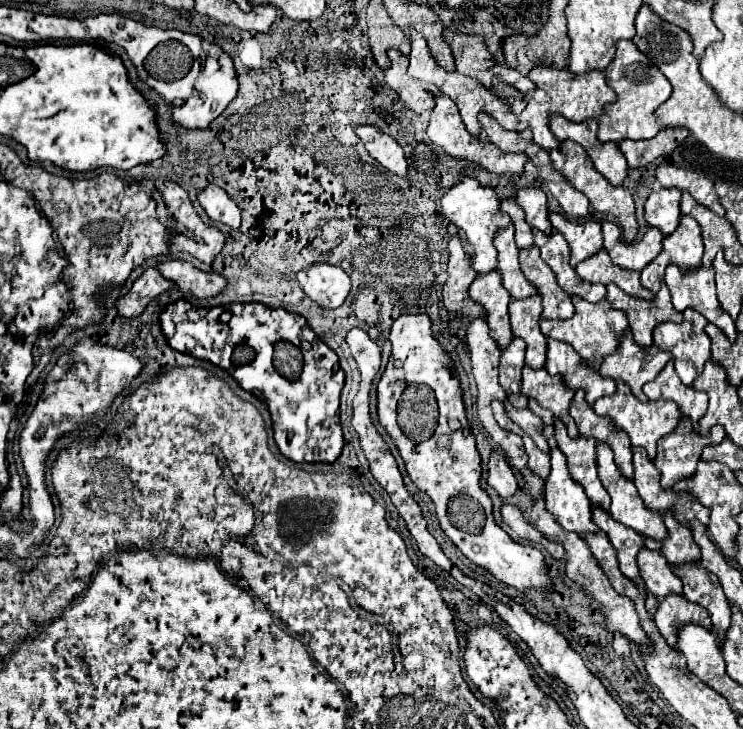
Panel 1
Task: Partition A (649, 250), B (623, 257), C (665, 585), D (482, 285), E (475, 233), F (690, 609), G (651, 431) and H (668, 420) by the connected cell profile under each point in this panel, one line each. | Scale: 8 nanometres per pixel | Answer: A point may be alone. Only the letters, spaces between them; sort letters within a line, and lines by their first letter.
A B
C
D
E
F
G H

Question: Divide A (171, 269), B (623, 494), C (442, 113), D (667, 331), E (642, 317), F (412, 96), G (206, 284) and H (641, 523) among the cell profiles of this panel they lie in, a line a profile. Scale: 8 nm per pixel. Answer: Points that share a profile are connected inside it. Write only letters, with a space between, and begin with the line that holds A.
A G
B H
C
D
E
F

